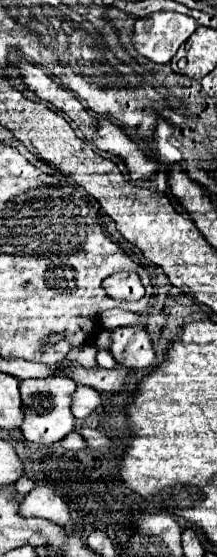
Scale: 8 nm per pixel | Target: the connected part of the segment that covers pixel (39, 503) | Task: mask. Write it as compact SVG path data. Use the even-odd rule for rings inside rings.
M34 487L20 501L20 515L22 517L42 517L60 527L66 527L66 523L70 521L70 511L66 503L48 487Z

